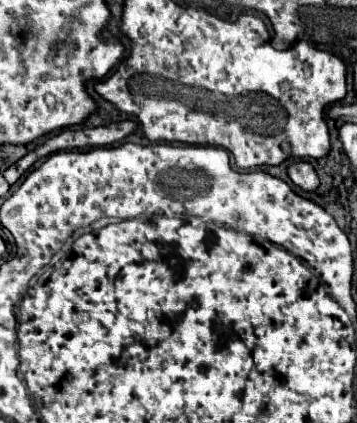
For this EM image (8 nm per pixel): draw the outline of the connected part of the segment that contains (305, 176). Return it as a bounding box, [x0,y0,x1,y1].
[288,161,318,191]

